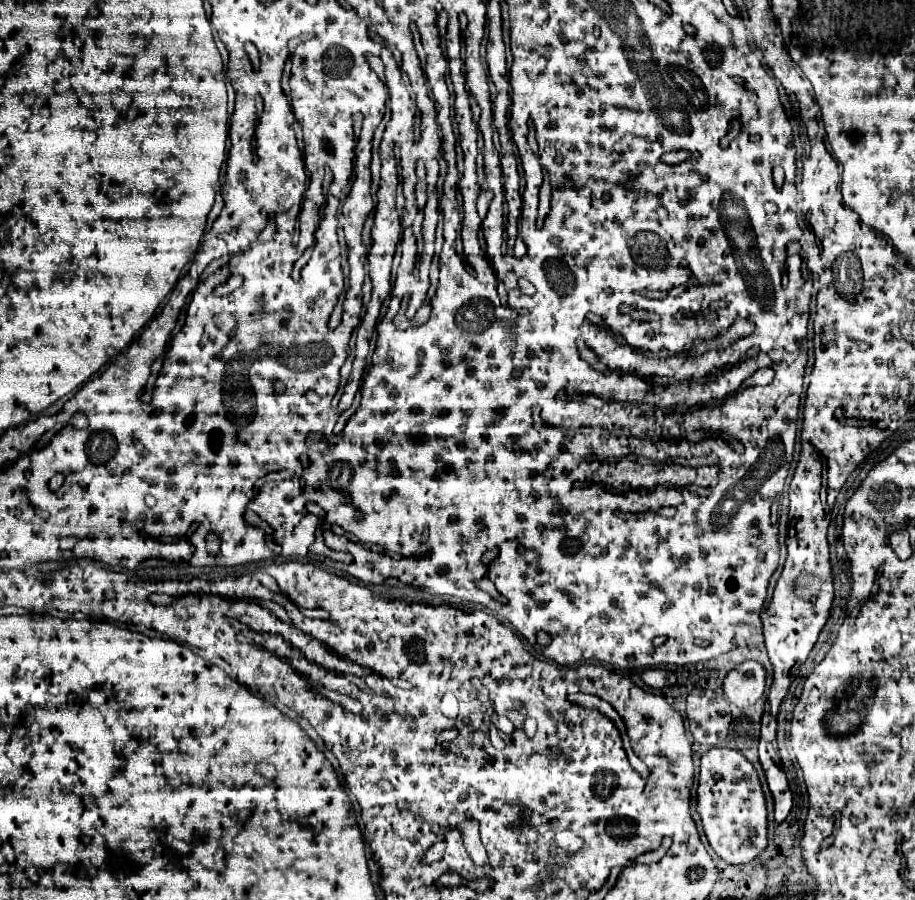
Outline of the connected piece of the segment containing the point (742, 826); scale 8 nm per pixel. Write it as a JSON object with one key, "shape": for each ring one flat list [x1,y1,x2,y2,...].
{"shape":[[712,748,702,756,700,764,700,782,698,782,698,812,702,816,704,834,714,848,714,852,726,860,728,864,742,866,752,862,758,854,762,854,768,846,768,814,766,814,766,798,762,792,762,784,756,768,742,756,740,750,730,748]]}

